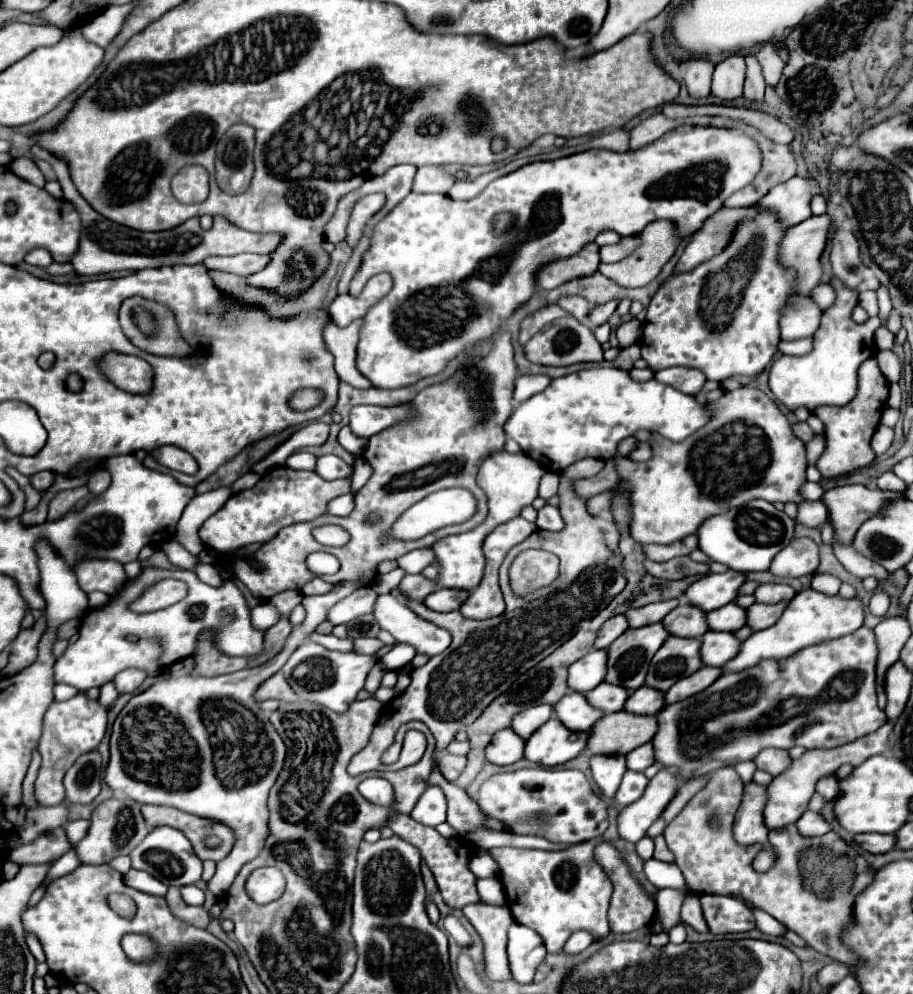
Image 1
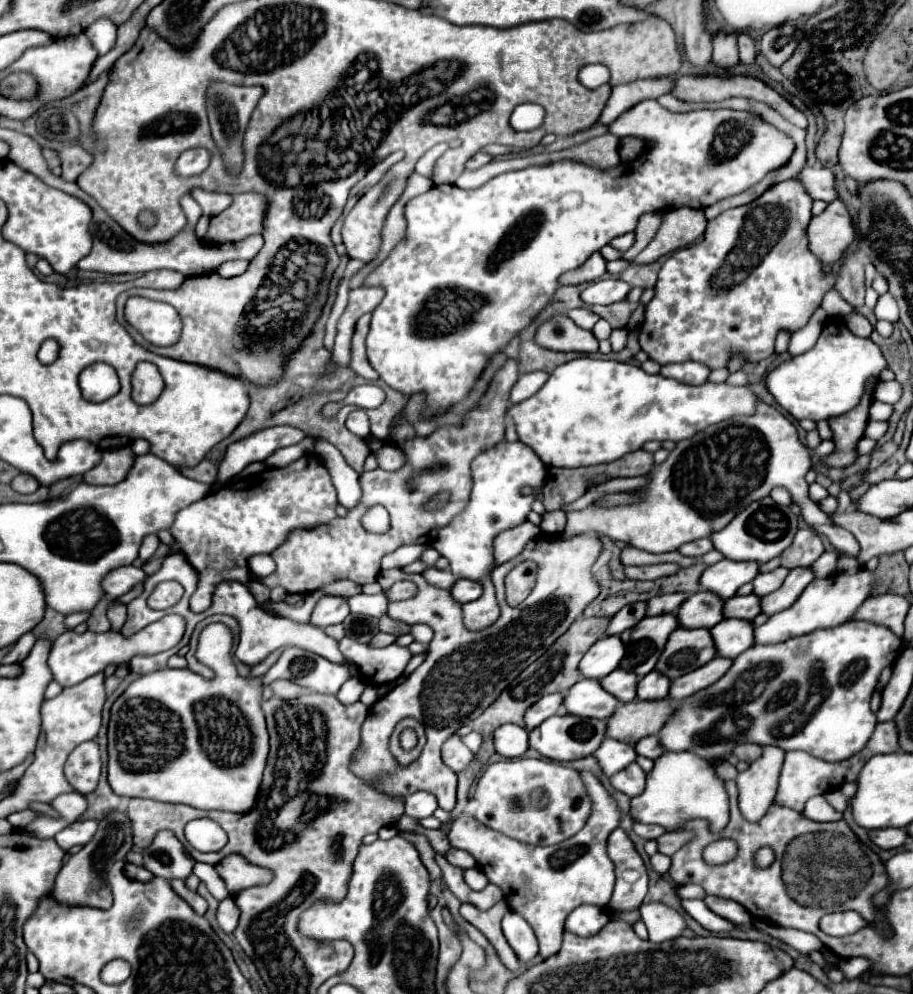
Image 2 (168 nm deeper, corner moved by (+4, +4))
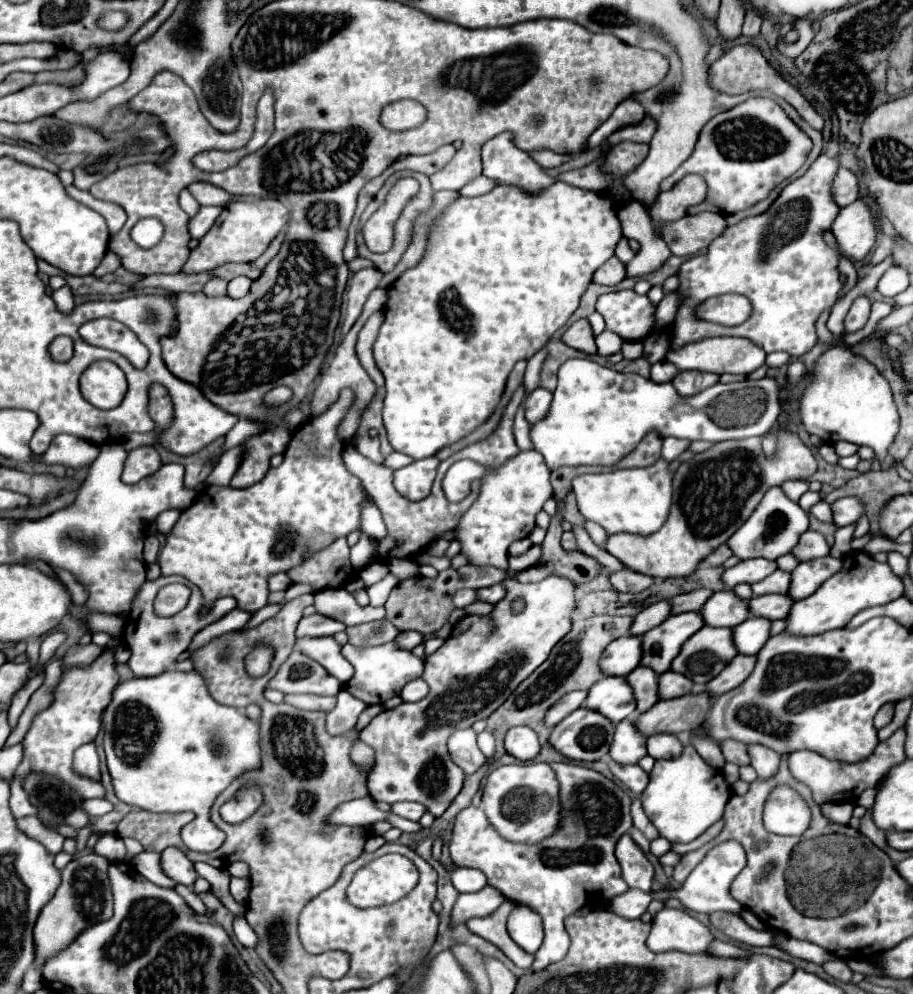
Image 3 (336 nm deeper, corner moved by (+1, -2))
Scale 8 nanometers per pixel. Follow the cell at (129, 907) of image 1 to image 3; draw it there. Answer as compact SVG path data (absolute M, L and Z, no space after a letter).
M88 854L84 858L72 860L62 870L62 882L54 894L54 898L42 908L36 924L34 924L34 966L42 968L46 960L58 956L62 948L68 948L70 942L84 930L98 922L104 922L112 916L112 892L108 884L108 860L98 854Z

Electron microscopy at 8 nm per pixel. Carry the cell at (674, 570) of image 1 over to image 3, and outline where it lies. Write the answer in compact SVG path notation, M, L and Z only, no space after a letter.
M622 568L622 570L610 574L610 584L618 592L642 592L652 582L654 582L654 578L642 576L642 574L636 574L636 572L630 572L628 568Z

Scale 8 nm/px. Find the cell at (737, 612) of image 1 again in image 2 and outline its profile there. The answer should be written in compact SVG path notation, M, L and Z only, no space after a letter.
M733 596L723 604L725 618L739 618L739 620L753 620L759 614L759 596Z

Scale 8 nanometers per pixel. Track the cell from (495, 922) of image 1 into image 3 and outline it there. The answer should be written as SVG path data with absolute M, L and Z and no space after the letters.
M506 900L490 918L480 918L480 920L468 920L468 928L470 932L478 934L480 938L492 942L494 946L498 946L518 968L528 970L532 966L532 954L522 952L522 948L518 948L518 944L514 944L514 940L510 938L510 934L506 932L506 918L510 914L510 910L514 908L512 900Z

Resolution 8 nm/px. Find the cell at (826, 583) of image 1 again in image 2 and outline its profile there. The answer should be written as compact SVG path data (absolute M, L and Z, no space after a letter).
M823 552L813 564L811 564L811 572L815 574L815 578L831 578L831 574L835 574L835 566L837 566L837 552Z

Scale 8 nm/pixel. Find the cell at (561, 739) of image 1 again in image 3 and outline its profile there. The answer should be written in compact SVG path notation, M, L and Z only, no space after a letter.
M578 708L554 726L550 744L572 760L602 760L608 756L614 728L614 722L606 720L606 716L600 712Z

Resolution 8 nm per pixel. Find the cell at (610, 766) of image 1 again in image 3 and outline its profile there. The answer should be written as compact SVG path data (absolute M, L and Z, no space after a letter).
M628 716L616 726L610 758L620 764L636 764L646 754L646 736L638 732L636 716Z

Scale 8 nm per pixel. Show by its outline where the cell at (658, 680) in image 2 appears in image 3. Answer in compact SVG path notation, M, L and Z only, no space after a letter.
M664 672L660 676L660 696L662 698L678 698L692 692L692 680L688 676L680 676L678 672Z

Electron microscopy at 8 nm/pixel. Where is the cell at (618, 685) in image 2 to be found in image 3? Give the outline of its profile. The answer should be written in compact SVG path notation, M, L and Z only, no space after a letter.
M638 666L630 676L626 676L630 686L634 688L636 702L638 702L638 712L646 712L654 706L654 702L660 700L658 696L658 674L652 668Z

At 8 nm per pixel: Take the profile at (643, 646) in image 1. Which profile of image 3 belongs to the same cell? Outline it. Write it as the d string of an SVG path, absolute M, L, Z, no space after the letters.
M684 612L670 616L666 622L642 636L642 666L652 668L654 672L670 670L674 656L682 650L682 644L704 626L700 612Z

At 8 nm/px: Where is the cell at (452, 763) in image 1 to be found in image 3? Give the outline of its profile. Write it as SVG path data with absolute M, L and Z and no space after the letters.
M466 728L466 730L456 730L452 736L450 736L450 742L448 742L448 748L450 748L450 754L454 758L454 762L466 772L466 774L474 774L488 758L480 752L478 748L478 742L476 742L476 732L472 728Z

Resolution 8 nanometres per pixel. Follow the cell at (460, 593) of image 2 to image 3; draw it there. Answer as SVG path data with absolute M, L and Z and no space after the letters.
M494 584L494 586L490 586L490 588L480 588L480 590L478 590L478 600L490 602L490 604L500 602L504 596L506 596L504 584Z

